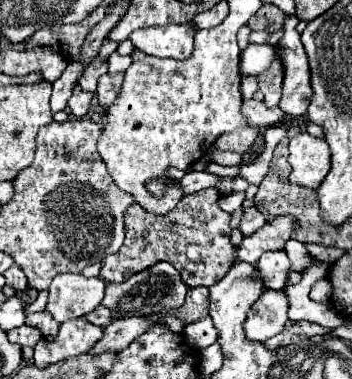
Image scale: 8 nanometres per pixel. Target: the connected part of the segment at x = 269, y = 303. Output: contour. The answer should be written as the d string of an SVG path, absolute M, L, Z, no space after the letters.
M264 290L262 296L250 306L244 320L244 334L250 340L264 342L274 334L282 332L286 326L286 308L290 300L286 300L284 290Z

